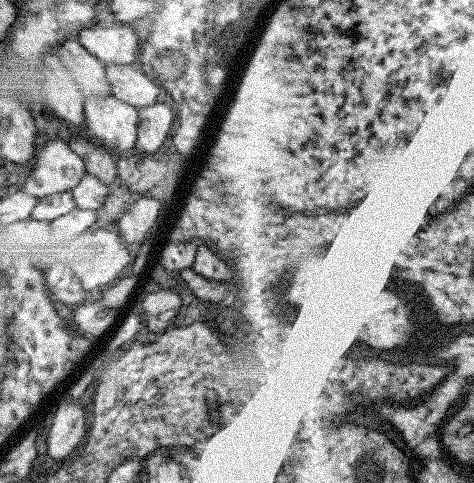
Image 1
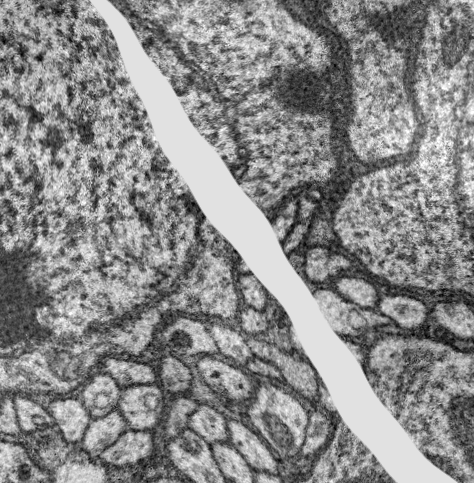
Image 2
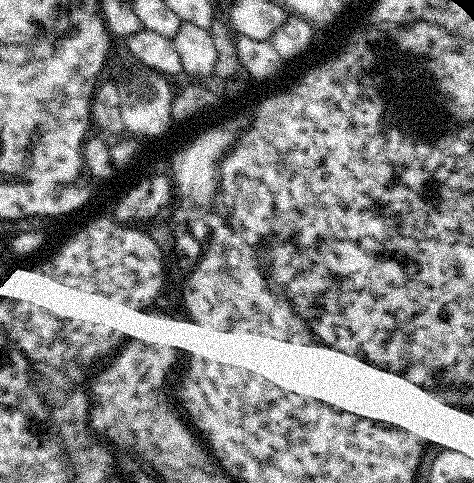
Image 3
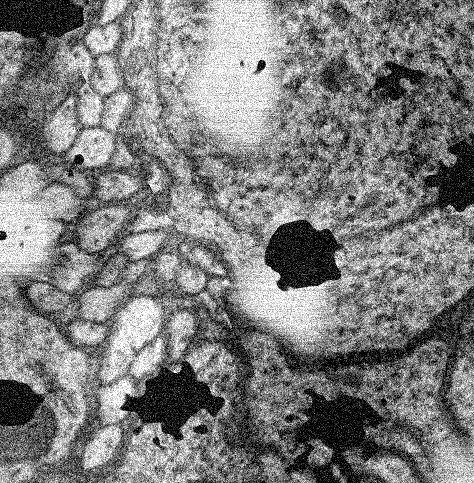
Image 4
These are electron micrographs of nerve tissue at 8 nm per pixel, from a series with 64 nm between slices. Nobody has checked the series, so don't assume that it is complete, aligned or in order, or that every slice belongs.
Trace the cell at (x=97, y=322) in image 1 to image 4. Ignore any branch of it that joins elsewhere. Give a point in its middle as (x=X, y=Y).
(x=85, y=335)

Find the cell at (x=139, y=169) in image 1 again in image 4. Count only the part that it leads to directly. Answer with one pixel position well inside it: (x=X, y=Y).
(x=110, y=187)

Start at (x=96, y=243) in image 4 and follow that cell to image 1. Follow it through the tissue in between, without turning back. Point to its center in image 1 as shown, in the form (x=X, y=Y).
(x=137, y=220)

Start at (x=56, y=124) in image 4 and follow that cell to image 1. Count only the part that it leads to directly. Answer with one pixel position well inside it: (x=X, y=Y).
(x=64, y=98)

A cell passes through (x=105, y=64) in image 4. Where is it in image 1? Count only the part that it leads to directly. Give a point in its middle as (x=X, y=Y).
(x=135, y=88)

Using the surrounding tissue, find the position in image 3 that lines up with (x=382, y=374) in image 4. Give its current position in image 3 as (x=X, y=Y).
(x=199, y=463)

